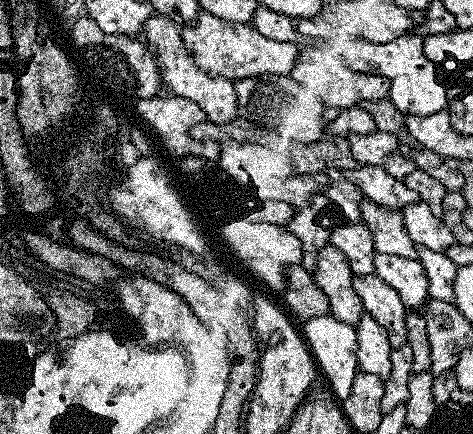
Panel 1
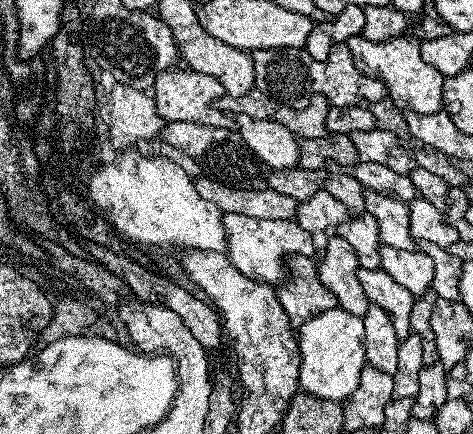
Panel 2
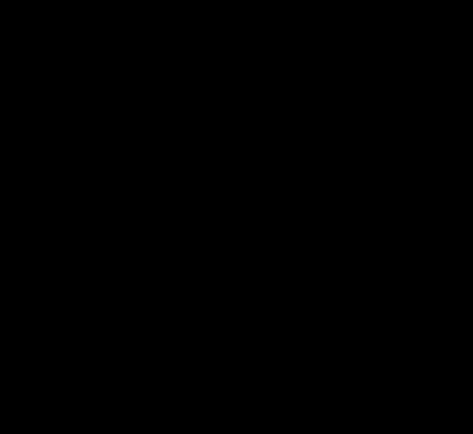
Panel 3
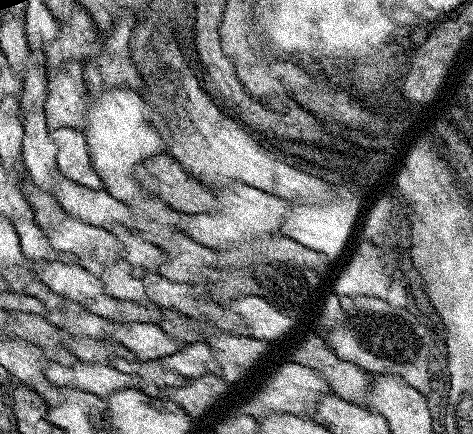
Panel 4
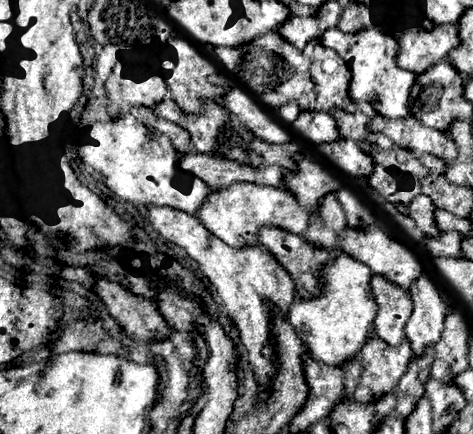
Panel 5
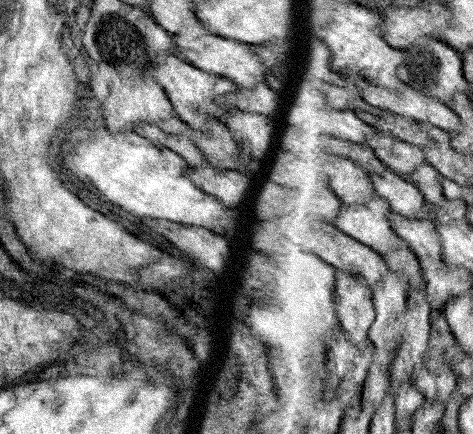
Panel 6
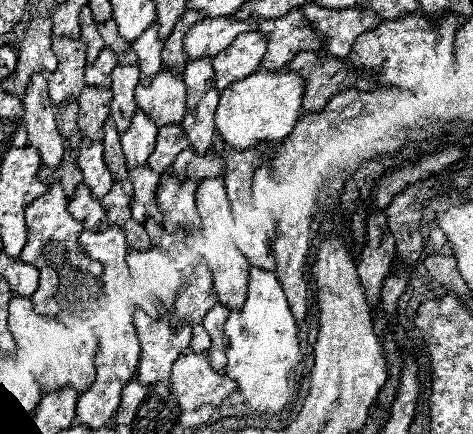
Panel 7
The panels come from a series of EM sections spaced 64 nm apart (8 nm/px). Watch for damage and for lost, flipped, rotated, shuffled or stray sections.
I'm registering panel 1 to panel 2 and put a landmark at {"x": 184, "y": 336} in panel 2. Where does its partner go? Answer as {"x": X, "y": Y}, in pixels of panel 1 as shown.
{"x": 200, "y": 336}

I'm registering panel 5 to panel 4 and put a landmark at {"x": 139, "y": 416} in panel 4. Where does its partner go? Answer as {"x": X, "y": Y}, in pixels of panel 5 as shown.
{"x": 392, "y": 90}

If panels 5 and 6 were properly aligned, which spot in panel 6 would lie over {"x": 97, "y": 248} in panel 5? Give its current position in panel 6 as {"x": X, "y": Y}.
{"x": 111, "y": 267}

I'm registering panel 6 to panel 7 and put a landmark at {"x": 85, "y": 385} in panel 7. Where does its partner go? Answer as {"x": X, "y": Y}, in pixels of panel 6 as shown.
{"x": 190, "y": 0}

